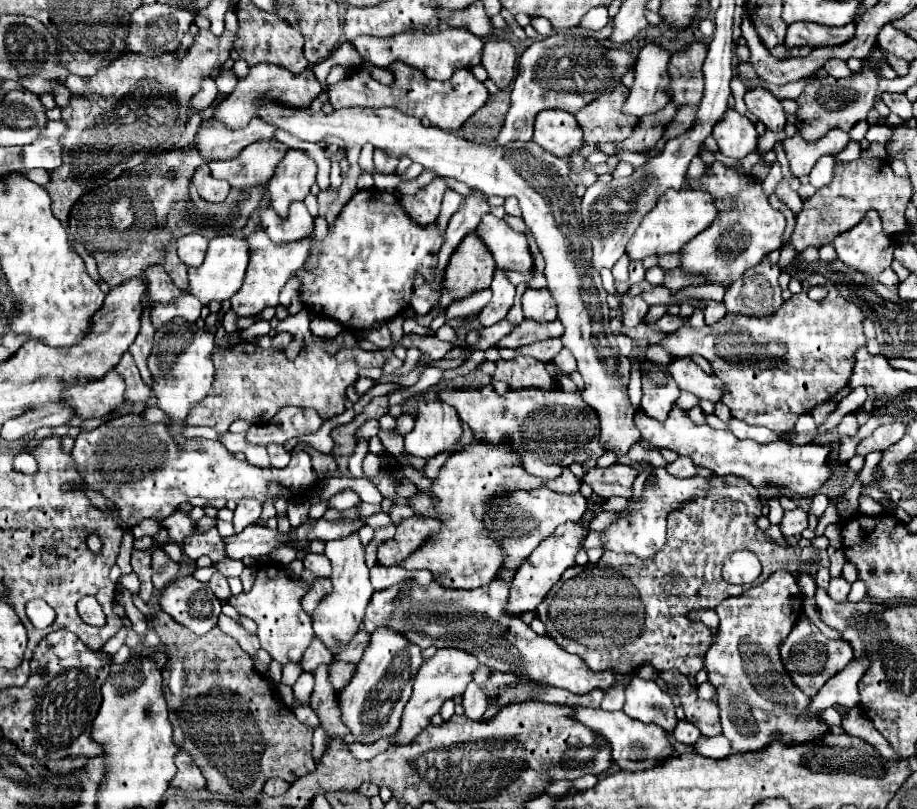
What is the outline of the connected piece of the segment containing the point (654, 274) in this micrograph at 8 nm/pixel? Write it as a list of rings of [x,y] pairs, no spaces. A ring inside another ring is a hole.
[[[653,266],[653,268],[649,268],[649,270],[645,272],[645,280],[647,280],[649,284],[663,284],[665,274],[667,274],[667,270],[663,270],[661,266]]]

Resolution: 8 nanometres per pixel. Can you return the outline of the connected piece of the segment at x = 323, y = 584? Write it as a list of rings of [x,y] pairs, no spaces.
[[[319,577],[310,584],[309,592],[307,592],[307,594],[303,596],[303,600],[301,600],[303,610],[305,610],[307,614],[313,614],[315,608],[317,608],[317,604],[319,604],[319,602],[325,597],[325,595],[329,594],[331,590],[332,583],[330,578]]]

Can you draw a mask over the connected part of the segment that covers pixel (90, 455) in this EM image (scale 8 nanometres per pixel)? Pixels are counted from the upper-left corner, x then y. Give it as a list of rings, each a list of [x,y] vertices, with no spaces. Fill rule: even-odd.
[[[125,414],[121,418],[115,418],[91,432],[81,432],[75,440],[75,446],[71,450],[73,458],[77,460],[77,468],[91,490],[103,492],[119,510],[121,520],[131,528],[139,524],[143,518],[155,518],[165,520],[171,516],[179,504],[189,502],[195,496],[203,498],[223,498],[223,500],[241,500],[241,498],[257,498],[265,500],[267,496],[277,498],[281,494],[299,498],[299,492],[311,490],[315,484],[315,474],[311,468],[311,460],[307,452],[293,452],[291,462],[287,468],[257,468],[251,466],[247,460],[239,462],[235,460],[227,448],[221,442],[205,440],[205,438],[191,438],[191,440],[169,440],[169,432],[165,432],[163,424],[149,424],[141,420],[139,414]],[[277,486],[287,488],[289,492],[273,492]]]

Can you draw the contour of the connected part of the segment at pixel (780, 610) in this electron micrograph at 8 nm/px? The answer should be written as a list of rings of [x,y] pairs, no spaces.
[[[775,572],[763,584],[739,596],[727,596],[715,606],[719,628],[705,652],[707,682],[715,688],[723,734],[735,752],[753,752],[773,740],[795,744],[815,740],[829,732],[819,720],[803,720],[809,698],[795,688],[777,652],[777,644],[791,632],[801,616],[801,588],[791,572]]]

